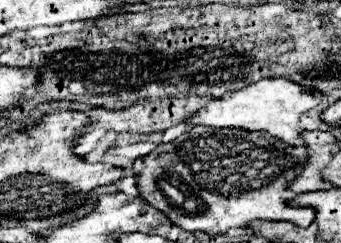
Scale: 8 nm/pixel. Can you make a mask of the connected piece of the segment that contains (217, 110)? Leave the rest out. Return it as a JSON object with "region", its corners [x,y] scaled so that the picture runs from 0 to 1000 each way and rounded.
{"region":[[[760,329],[748,346],[730,346],[707,370],[672,379],[660,403],[619,412],[607,436],[584,444],[572,469],[560,469],[543,502],[560,519],[613,519],[613,527],[701,527],[724,543],[783,543],[801,568],[848,593],[848,601],[889,601],[883,576],[883,519],[877,494],[894,461],[924,444],[941,420],[941,379],[930,370],[894,370],[871,346],[848,346],[842,329]]]}

